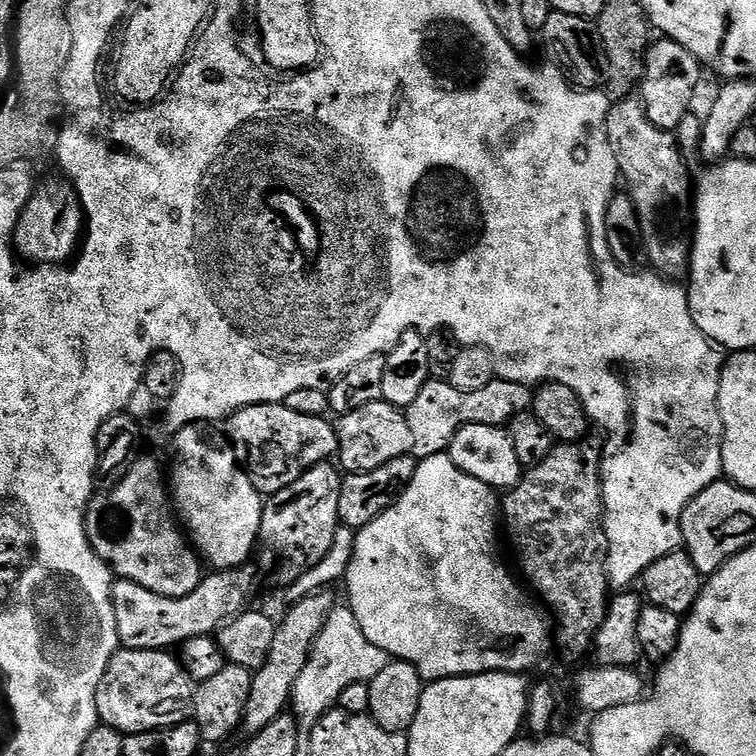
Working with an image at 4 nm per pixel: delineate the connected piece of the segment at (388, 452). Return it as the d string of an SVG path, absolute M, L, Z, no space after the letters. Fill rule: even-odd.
M384 399L370 402L370 406L361 406L359 410L339 417L334 427L338 464L348 474L378 470L386 466L386 462L394 462L394 458L402 458L412 451L410 426L406 423L403 411L387 404Z

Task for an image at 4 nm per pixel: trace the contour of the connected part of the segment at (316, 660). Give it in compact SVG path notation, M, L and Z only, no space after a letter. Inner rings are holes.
M347 606L333 607L324 628L316 636L310 658L306 662L306 670L298 674L298 682L292 691L290 701L291 711L294 713L299 727L311 730L327 712L331 712L339 701L342 690L346 686L367 684L390 663L386 650L376 648L366 634L362 634L362 626L358 626L358 618Z

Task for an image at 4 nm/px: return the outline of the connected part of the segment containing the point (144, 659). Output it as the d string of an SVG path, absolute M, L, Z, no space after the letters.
M116 650L109 655L106 672L102 674L102 682L98 682L98 690L96 691L96 718L97 721L106 726L110 726L114 730L125 734L142 734L143 732L153 732L154 730L162 730L163 728L173 728L176 724L183 724L192 716L192 697L194 695L194 681L188 677L187 670L180 663L179 659L171 651L155 652L154 650Z

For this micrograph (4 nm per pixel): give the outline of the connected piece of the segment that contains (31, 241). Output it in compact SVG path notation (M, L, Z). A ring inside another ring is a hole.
M71 186L65 188L44 188L33 191L28 203L24 205L22 214L16 219L16 232L12 235L14 252L21 261L32 266L60 266L71 261L77 255L82 244L82 237L86 232L86 213L76 195L76 189Z

